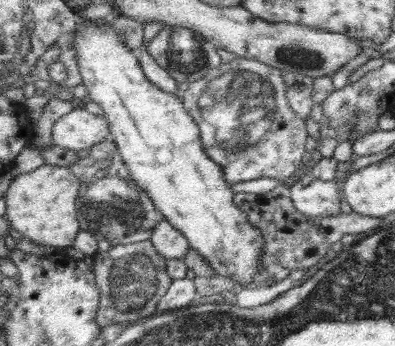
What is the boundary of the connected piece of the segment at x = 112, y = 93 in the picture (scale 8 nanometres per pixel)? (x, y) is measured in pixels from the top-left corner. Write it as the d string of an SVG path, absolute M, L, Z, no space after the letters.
M92 22L88 23L86 27L82 26L82 29L75 33L73 48L75 49L79 72L82 76L82 84L88 93L87 99L97 102L104 109L104 117L109 122L112 134L111 138L117 144L118 154L123 157L123 162L129 168L133 183L139 184L143 190L147 192L149 198L155 203L155 207L162 212L165 219L168 219L177 230L182 232L183 236L186 236L190 247L196 248L196 251L206 259L206 263L210 265L213 274L216 276L228 276L230 280L236 281L236 284L237 282L241 284L241 280L244 279L246 285L253 285L254 275L256 275L256 271L260 270L260 255L262 255L260 234L243 216L243 212L235 206L234 192L231 191L230 184L223 178L222 168L218 166L218 164L212 162L212 159L208 158L207 154L204 154L202 143L199 140L199 130L196 126L195 118L188 112L187 107L183 103L183 97L176 95L176 93L164 91L164 89L160 89L156 83L152 83L152 81L148 79L147 74L144 73L138 51L134 51L132 48L128 47L126 37L124 37L118 29L114 29L108 22L100 24Z

